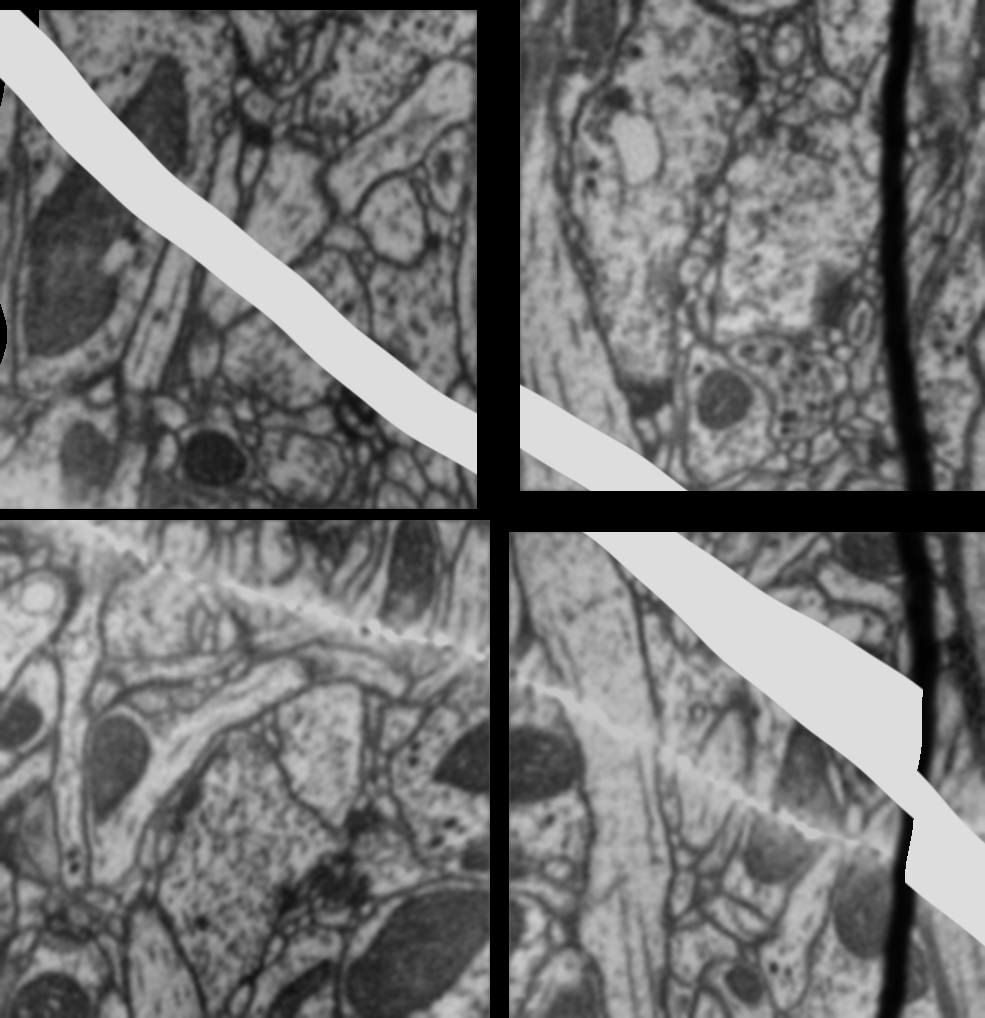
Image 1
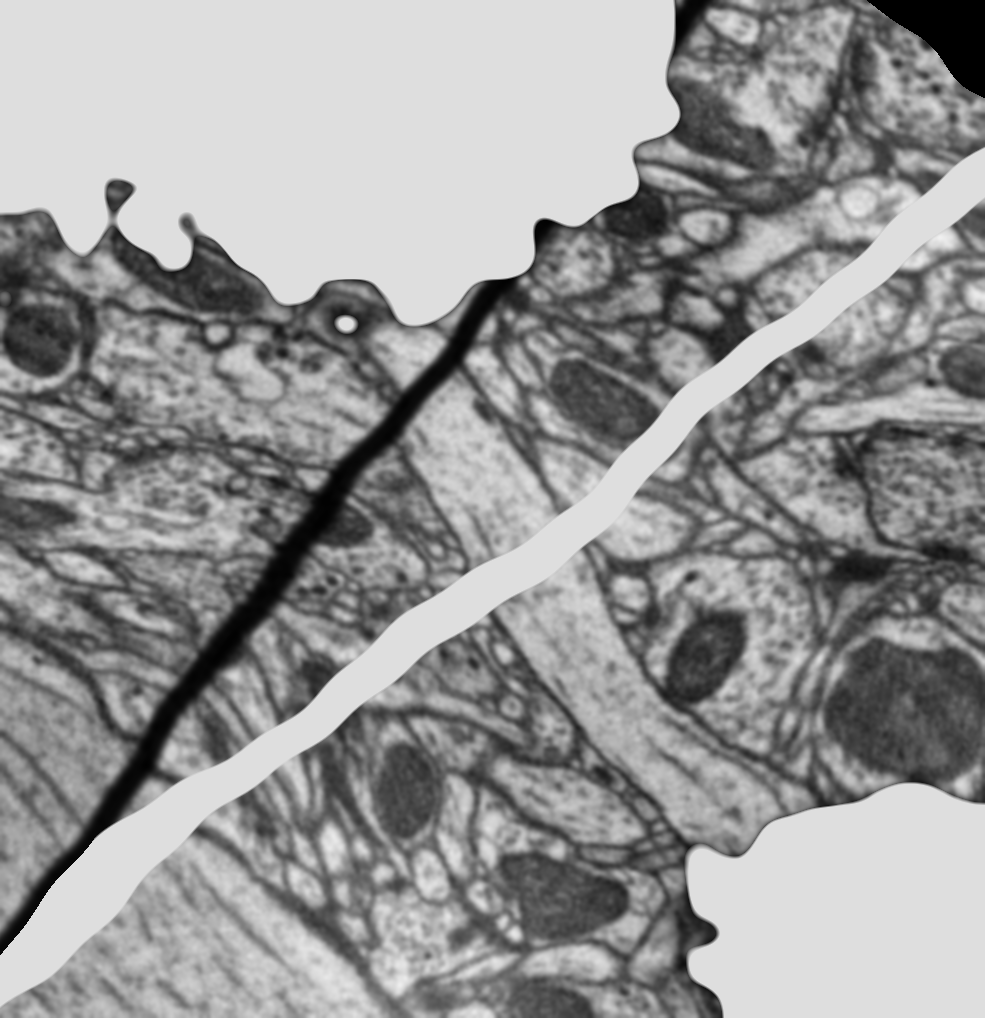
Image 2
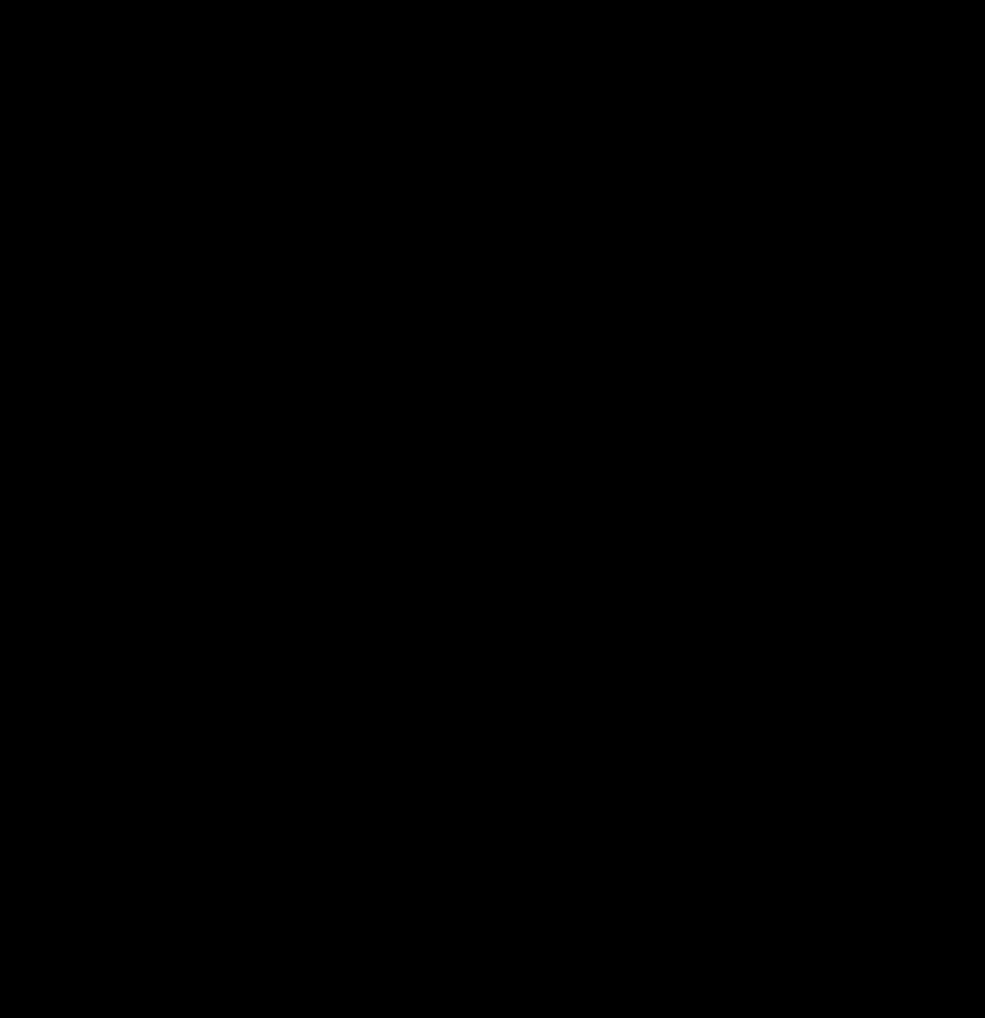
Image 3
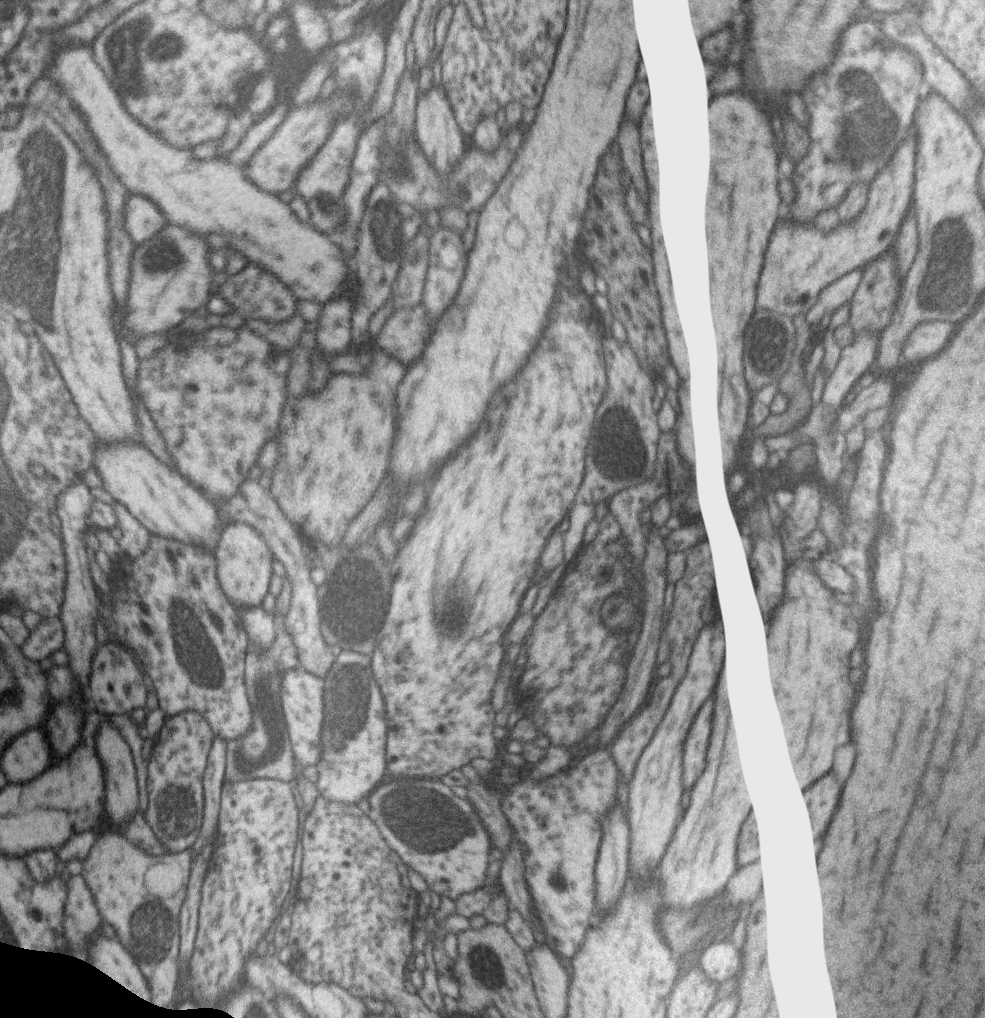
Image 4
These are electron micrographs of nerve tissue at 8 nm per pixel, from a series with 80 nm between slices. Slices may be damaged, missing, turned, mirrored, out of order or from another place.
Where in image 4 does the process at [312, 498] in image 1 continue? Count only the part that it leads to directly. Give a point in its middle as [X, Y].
[263, 299]

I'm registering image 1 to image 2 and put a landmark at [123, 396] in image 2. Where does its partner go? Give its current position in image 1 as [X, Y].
[728, 70]

